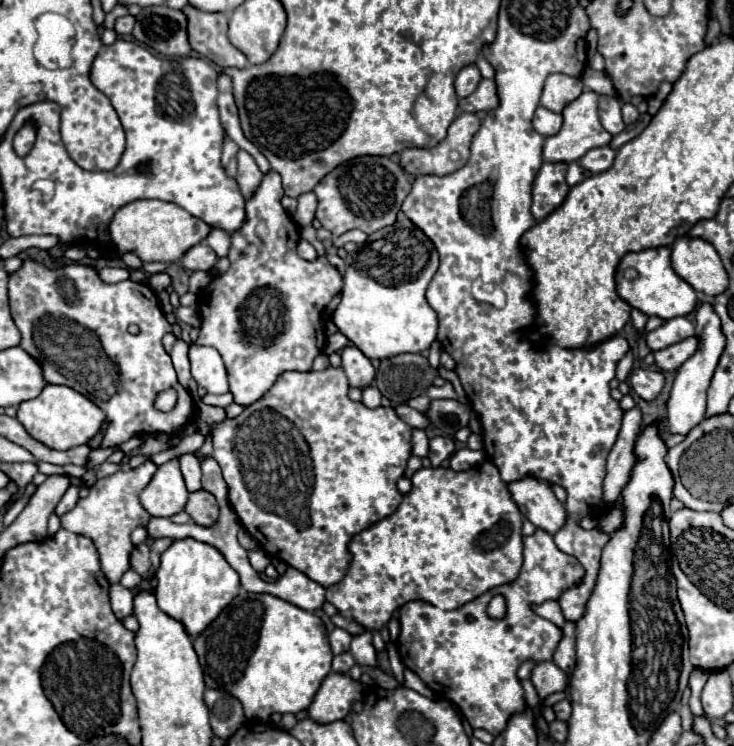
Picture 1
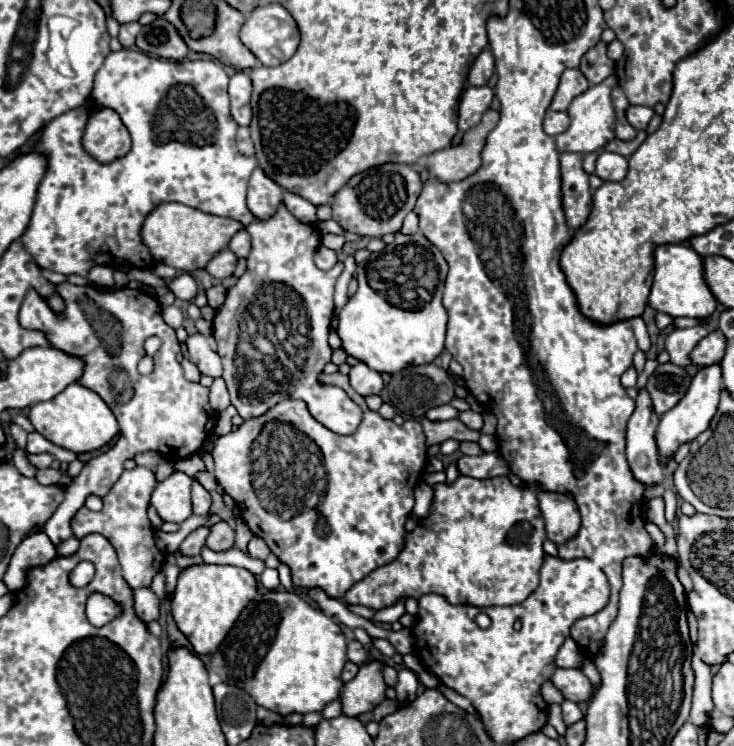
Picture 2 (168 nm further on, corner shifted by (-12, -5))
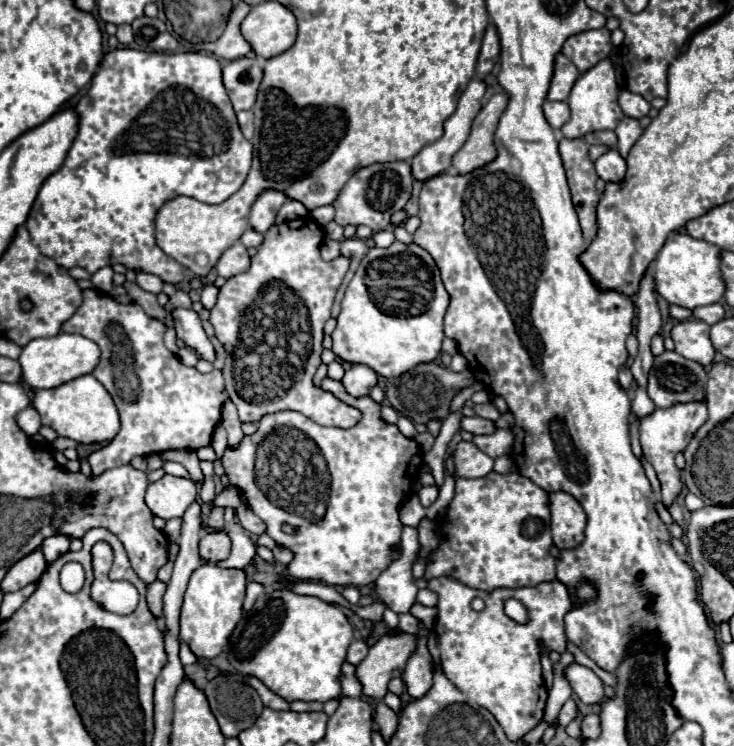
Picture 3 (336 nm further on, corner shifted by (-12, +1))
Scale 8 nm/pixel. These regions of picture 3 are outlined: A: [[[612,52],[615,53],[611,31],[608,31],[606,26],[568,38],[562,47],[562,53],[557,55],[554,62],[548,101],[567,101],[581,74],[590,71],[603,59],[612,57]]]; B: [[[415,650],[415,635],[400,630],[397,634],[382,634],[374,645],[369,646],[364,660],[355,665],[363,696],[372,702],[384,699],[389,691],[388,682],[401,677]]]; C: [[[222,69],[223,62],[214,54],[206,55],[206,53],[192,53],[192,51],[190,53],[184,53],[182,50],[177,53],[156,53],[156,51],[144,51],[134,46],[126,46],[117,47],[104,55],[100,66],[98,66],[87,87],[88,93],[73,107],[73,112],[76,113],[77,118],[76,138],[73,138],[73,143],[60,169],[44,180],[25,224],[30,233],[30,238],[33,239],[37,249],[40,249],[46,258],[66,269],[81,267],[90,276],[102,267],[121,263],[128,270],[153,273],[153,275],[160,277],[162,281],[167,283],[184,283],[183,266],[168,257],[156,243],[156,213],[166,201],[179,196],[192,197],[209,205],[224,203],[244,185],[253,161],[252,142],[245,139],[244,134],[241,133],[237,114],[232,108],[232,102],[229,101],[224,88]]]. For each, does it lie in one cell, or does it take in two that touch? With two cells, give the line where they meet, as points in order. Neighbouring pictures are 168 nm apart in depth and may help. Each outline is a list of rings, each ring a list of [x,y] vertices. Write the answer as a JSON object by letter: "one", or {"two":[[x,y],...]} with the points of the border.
{"A":{"two":[[561,53],[577,68],[580,74]]},"B":"one","C":"one"}

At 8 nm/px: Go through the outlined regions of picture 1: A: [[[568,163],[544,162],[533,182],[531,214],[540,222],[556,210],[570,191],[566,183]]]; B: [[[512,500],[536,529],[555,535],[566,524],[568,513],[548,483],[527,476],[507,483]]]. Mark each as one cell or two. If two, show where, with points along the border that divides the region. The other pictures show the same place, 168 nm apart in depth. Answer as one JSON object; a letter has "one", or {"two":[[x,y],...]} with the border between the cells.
{"A":"one","B":"one"}

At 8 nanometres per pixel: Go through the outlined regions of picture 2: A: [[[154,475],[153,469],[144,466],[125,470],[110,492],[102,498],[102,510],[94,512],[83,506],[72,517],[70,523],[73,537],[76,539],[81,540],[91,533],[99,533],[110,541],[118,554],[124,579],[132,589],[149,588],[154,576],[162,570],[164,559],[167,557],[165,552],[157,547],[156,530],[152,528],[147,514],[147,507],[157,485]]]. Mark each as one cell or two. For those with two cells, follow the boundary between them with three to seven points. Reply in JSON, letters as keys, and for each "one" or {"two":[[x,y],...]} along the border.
{"A":"one"}

